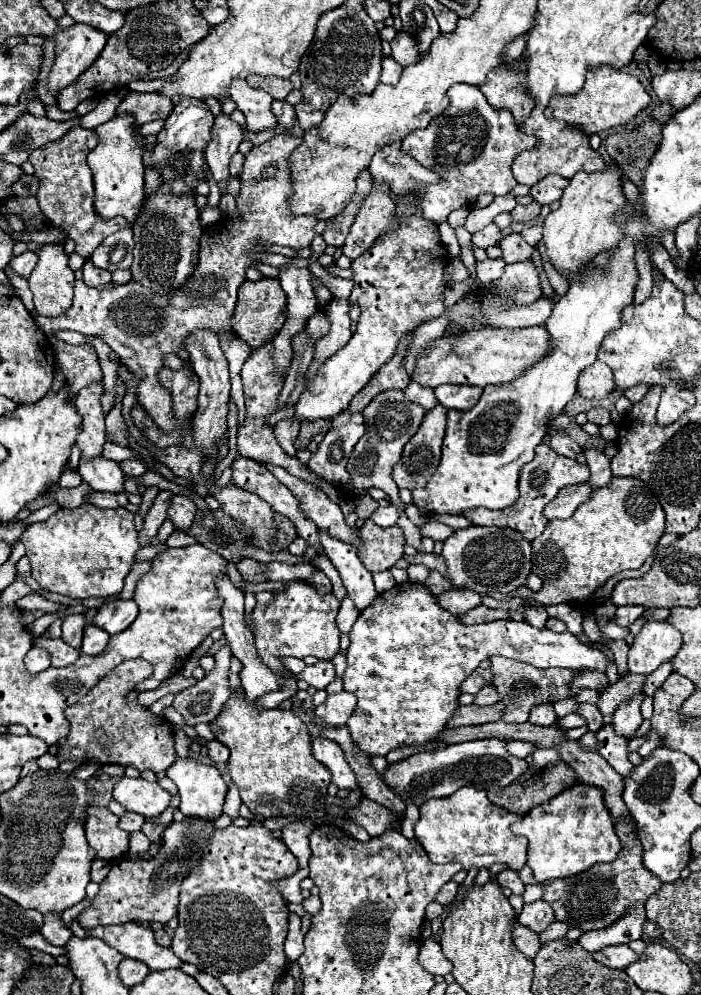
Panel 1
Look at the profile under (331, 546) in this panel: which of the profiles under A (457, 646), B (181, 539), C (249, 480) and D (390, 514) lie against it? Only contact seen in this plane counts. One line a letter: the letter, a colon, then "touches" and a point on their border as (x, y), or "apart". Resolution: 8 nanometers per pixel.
A: touches (370, 604)
B: apart
C: touches (320, 543)
D: apart

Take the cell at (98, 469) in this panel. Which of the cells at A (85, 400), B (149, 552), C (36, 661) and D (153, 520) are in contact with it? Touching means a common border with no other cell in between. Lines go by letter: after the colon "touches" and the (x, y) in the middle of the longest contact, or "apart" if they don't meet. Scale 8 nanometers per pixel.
A: touches (90, 457)
B: apart
C: apart
D: apart

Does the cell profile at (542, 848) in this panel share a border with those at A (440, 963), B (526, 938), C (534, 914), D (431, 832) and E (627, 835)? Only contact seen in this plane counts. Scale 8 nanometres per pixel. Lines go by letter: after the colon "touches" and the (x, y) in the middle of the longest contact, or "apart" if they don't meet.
A: apart
B: apart
C: apart
D: touches (523, 836)
E: touches (584, 870)

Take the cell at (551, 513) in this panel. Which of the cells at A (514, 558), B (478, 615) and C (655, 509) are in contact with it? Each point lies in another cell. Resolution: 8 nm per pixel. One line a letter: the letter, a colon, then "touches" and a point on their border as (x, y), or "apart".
A: apart
B: apart
C: touches (573, 511)

